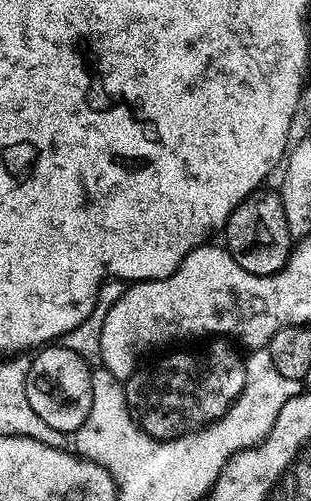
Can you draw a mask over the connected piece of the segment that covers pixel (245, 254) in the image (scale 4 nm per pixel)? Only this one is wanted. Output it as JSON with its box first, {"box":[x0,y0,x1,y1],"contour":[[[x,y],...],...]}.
{"box":[222,190,294,276],"contour":[[[257,190],[253,192],[252,195],[246,197],[236,207],[234,214],[230,214],[230,218],[224,221],[222,237],[224,236],[225,241],[223,240],[223,243],[226,245],[231,256],[246,270],[250,270],[250,274],[272,276],[288,263],[288,257],[294,247],[294,234],[286,222],[286,210],[284,209],[284,203],[282,202],[279,191],[264,191]]]}

